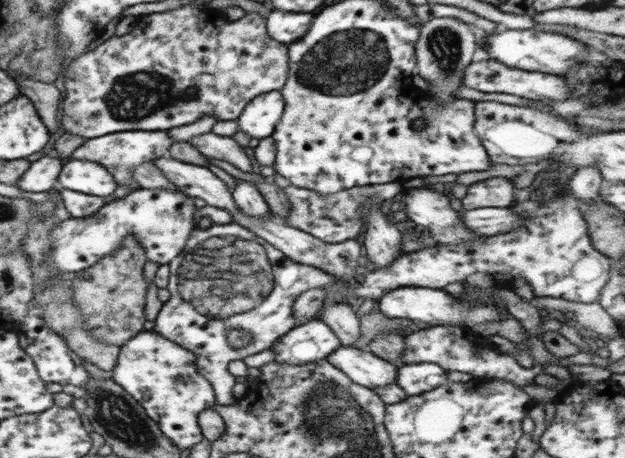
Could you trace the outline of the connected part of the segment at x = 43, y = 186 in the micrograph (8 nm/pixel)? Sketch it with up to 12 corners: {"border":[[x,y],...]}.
{"border":[[44,156],[29,166],[16,185],[48,192],[58,185],[60,158]]}

